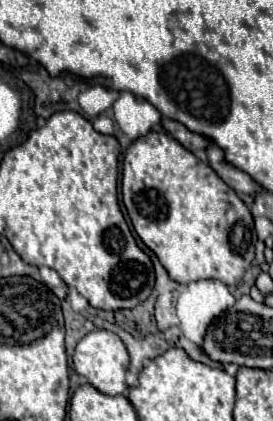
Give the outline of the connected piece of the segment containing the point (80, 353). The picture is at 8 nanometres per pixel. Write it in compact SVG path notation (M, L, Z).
M94 330L90 334L86 334L72 356L74 362L74 370L84 376L96 390L100 390L102 394L108 396L118 396L118 394L126 394L128 392L128 384L126 384L126 370L128 370L128 352L126 346L120 342L120 338L114 332L108 330Z

